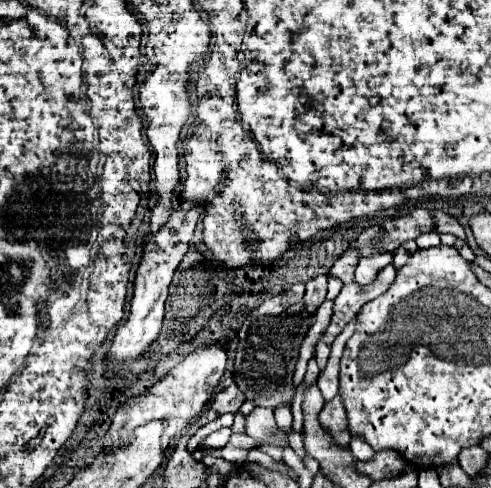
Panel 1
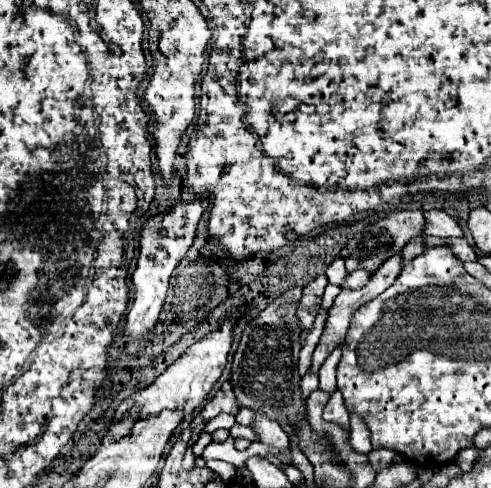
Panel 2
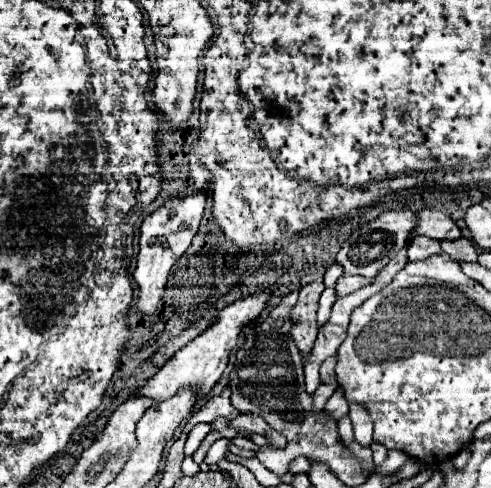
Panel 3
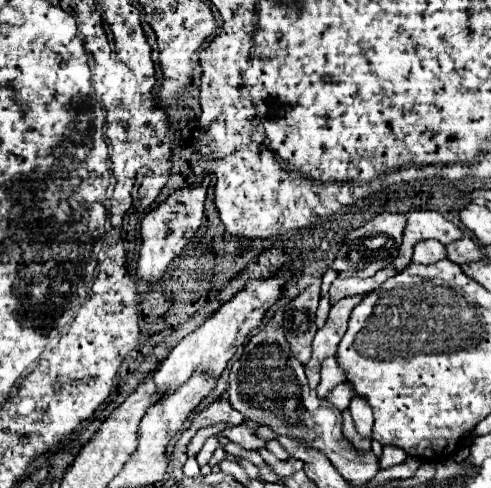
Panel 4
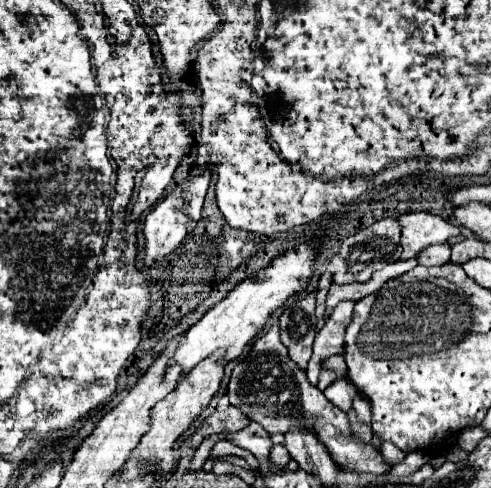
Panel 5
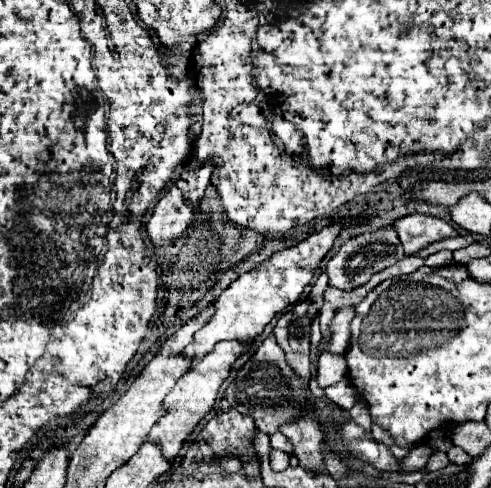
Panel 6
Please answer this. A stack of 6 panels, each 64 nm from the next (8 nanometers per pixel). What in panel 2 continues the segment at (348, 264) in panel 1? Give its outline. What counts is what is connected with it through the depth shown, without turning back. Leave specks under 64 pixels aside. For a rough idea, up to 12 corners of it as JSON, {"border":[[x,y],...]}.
{"border":[[336,258],[328,270],[328,282],[344,286],[348,272],[344,258]]}

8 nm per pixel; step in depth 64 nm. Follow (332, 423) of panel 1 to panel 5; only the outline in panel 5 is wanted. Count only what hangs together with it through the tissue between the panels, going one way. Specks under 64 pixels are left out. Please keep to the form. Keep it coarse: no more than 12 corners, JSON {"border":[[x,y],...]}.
{"border":[[346,378],[324,390],[334,406],[348,412],[356,386]]}

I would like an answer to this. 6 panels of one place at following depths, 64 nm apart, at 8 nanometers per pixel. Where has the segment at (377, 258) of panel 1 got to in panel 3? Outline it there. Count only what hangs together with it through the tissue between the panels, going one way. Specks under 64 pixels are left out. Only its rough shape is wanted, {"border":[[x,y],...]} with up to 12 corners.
{"border":[[342,276],[336,284],[338,296],[364,288],[372,280],[364,276]]}

